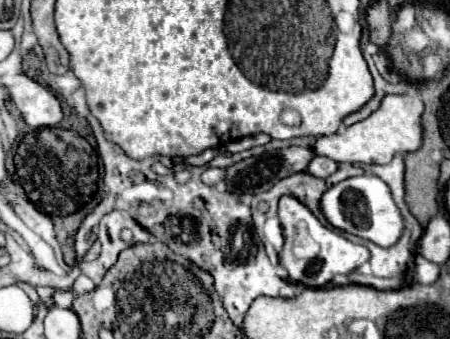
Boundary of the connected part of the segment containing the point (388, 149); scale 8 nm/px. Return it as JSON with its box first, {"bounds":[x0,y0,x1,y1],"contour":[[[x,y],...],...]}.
{"bounds":[311,91,423,163],"contour":[[[417,91],[403,93],[403,95],[385,95],[379,109],[373,111],[367,119],[357,121],[343,131],[337,131],[329,137],[319,137],[311,149],[315,155],[325,155],[337,163],[389,163],[395,153],[409,153],[421,147],[421,113],[423,101]]]}

